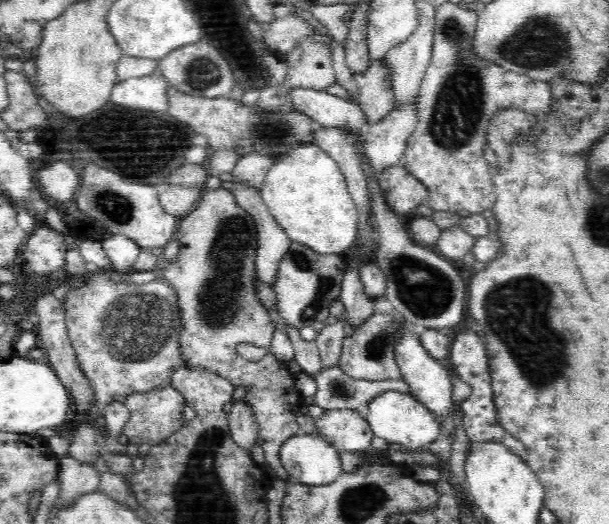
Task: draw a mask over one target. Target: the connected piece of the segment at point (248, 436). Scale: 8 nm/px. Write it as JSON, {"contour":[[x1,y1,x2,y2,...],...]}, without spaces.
{"contour":[[245,399,235,401,228,412,228,421,233,441,251,454,250,448,258,442,261,435,251,405]]}

